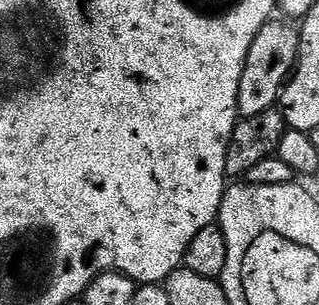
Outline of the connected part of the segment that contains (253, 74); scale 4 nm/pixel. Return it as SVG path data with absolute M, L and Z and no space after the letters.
M278 19L268 22L259 31L257 38L253 38L253 46L249 46L249 54L245 58L241 74L241 86L237 90L240 117L261 114L276 107L283 94L284 84L295 70L295 62L299 58L299 28L294 23Z

